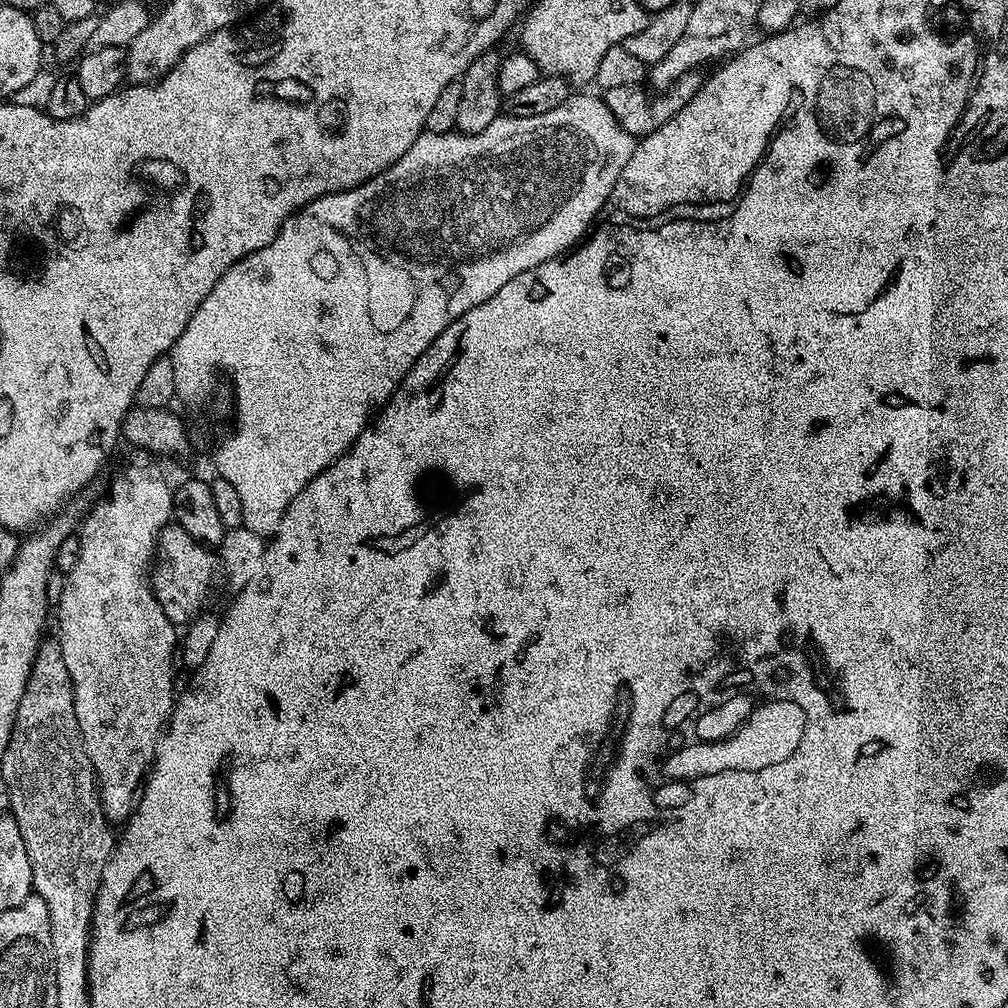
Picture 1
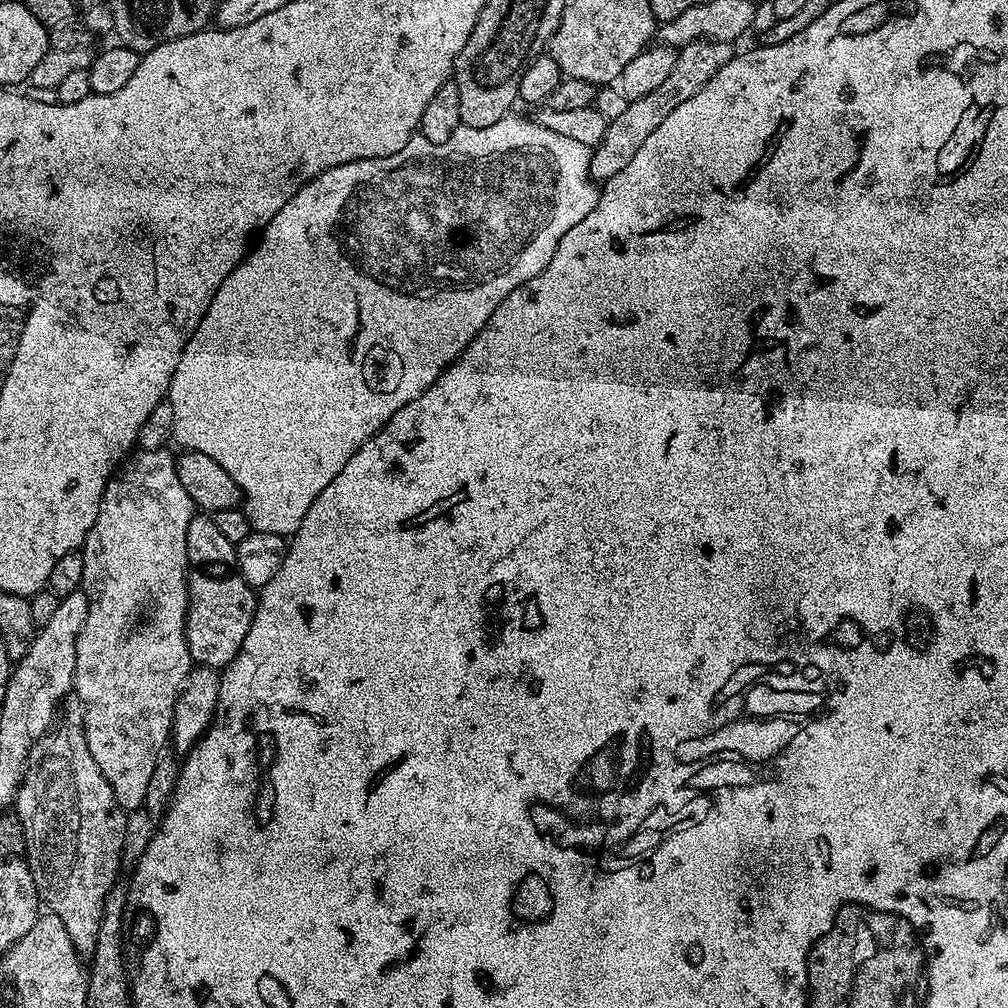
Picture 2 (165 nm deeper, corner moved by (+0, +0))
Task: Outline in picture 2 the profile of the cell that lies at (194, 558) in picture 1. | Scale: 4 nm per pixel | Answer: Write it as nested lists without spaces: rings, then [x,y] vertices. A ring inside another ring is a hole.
[[[196,570],[188,577],[186,642],[193,661],[206,668],[222,670],[238,654],[250,622],[254,622],[258,592],[238,574],[207,576],[204,572],[207,571]]]

